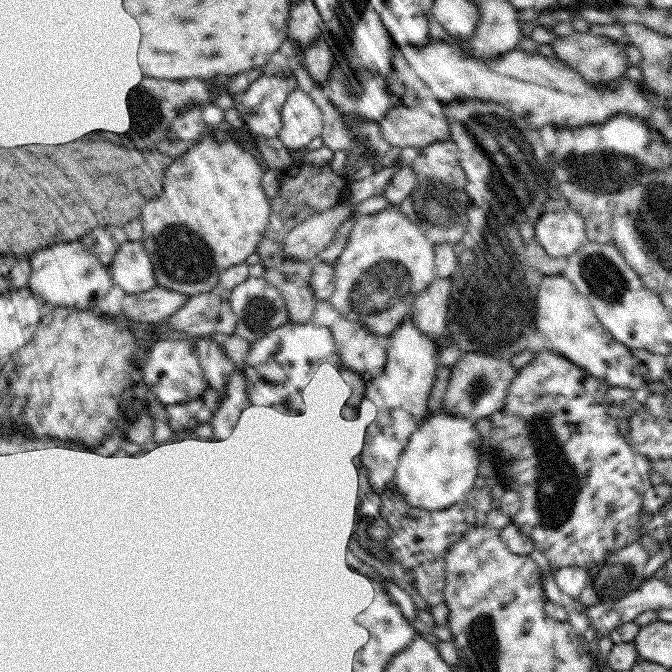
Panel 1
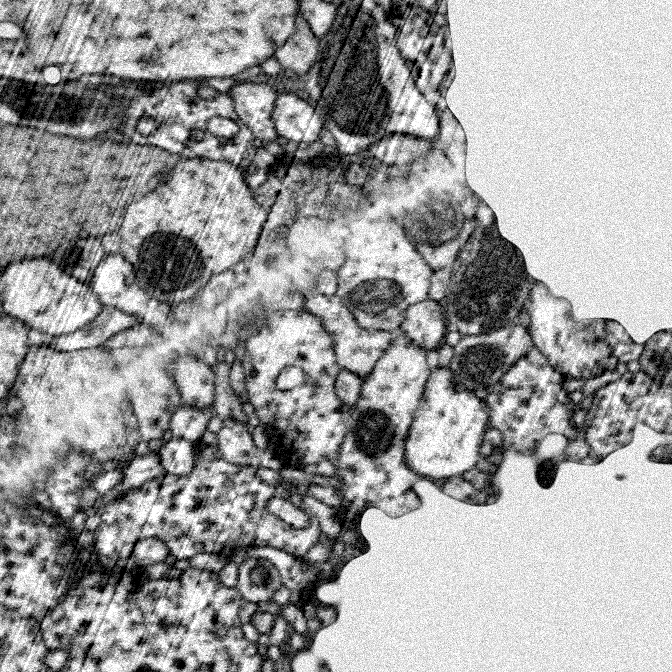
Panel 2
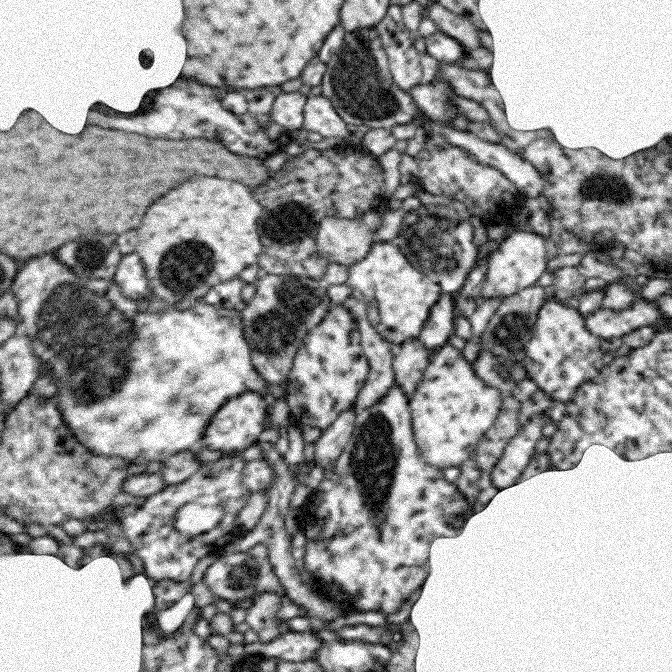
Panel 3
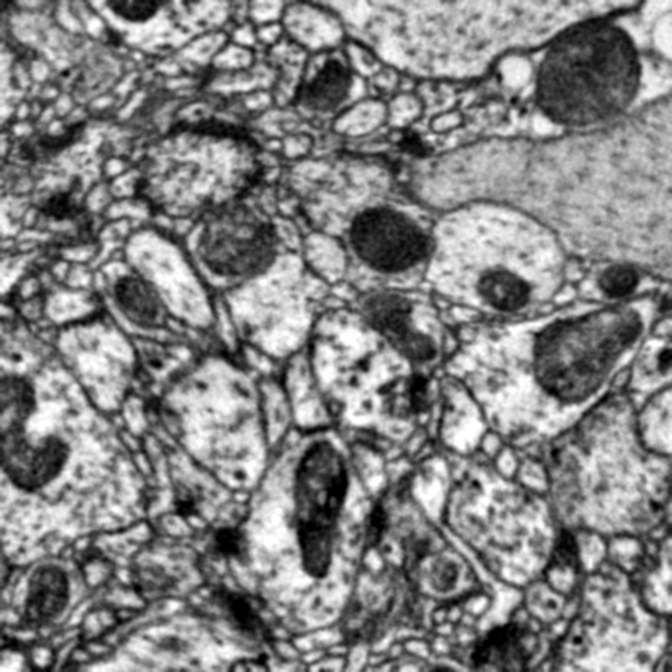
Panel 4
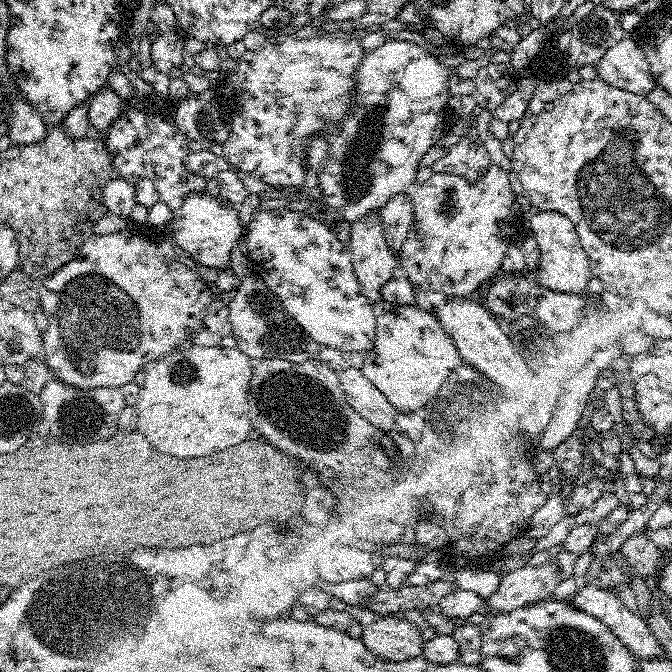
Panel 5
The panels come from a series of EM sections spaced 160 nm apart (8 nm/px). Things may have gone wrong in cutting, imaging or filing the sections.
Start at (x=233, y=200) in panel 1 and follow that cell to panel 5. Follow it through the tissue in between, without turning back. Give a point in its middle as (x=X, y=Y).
(x=194, y=395)

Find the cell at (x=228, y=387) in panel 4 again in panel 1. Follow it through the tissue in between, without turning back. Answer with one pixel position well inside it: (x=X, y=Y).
(x=439, y=470)

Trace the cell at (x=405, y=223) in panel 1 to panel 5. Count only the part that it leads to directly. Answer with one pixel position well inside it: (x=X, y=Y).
(x=415, y=349)

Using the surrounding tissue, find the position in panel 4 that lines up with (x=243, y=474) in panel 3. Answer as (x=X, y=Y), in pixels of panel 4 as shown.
(x=452, y=461)

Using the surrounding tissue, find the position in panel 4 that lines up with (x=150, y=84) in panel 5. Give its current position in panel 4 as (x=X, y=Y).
(x=513, y=607)

